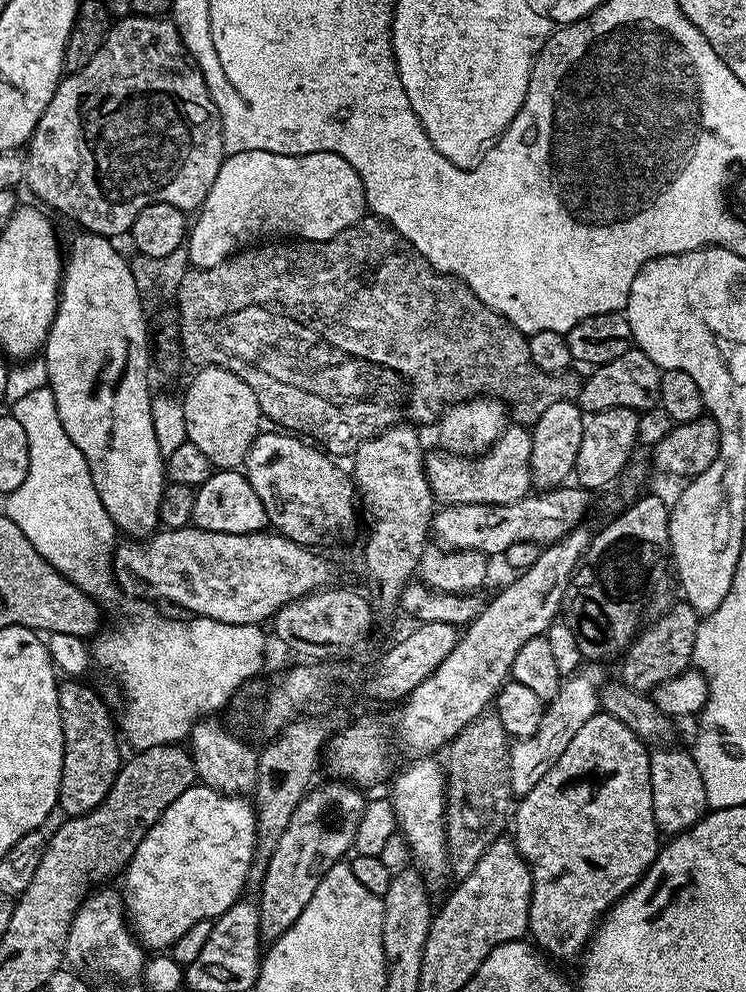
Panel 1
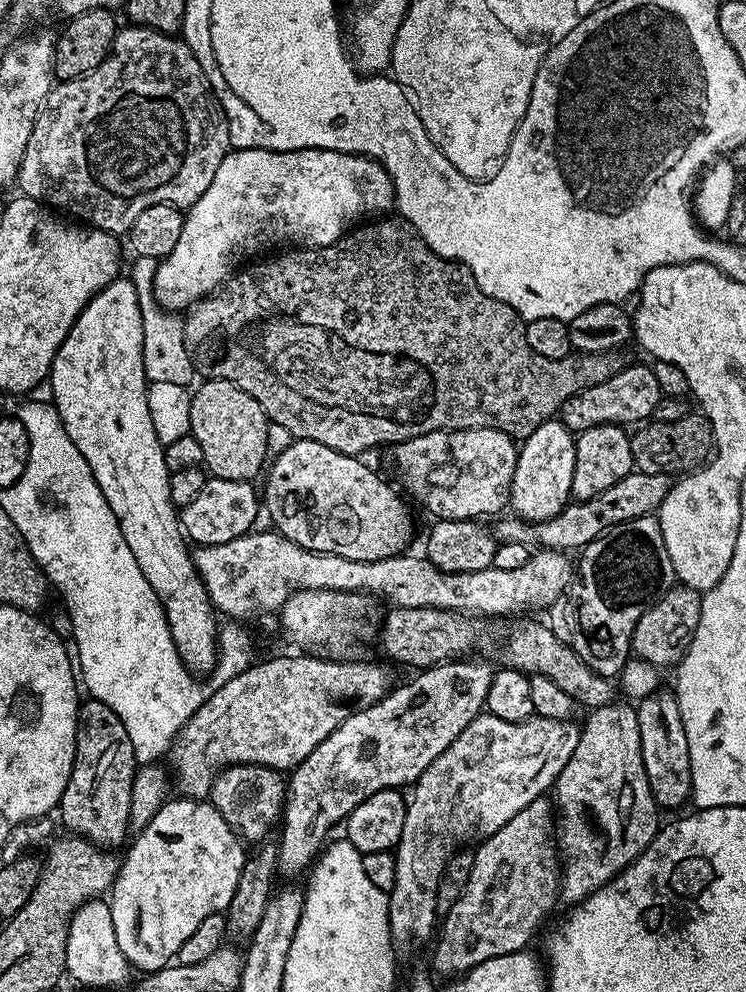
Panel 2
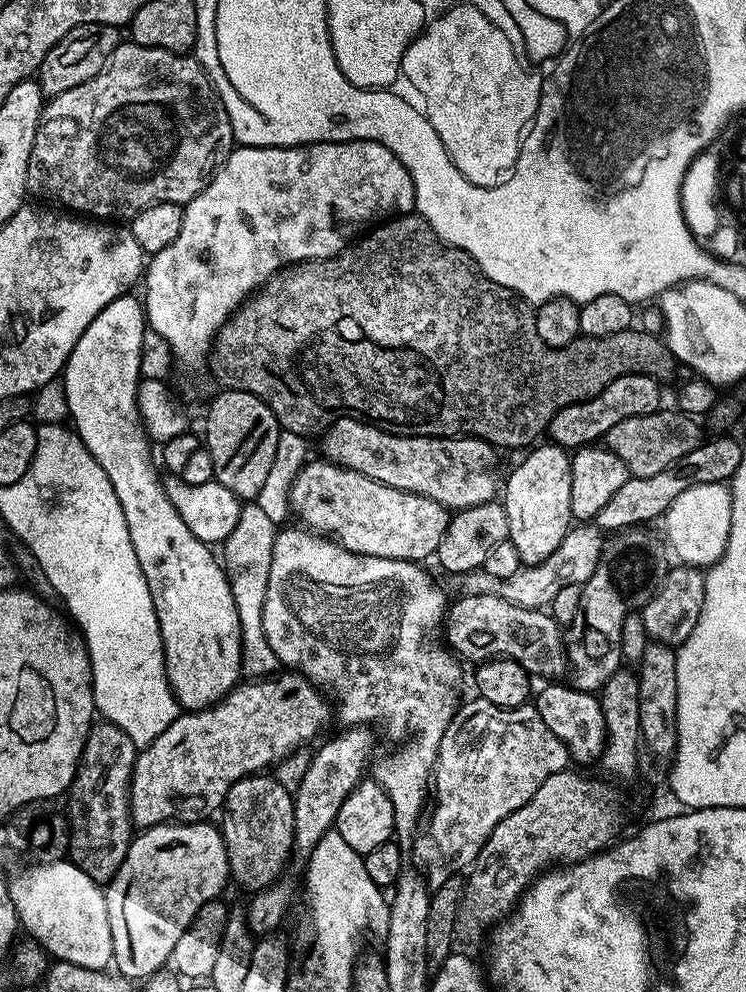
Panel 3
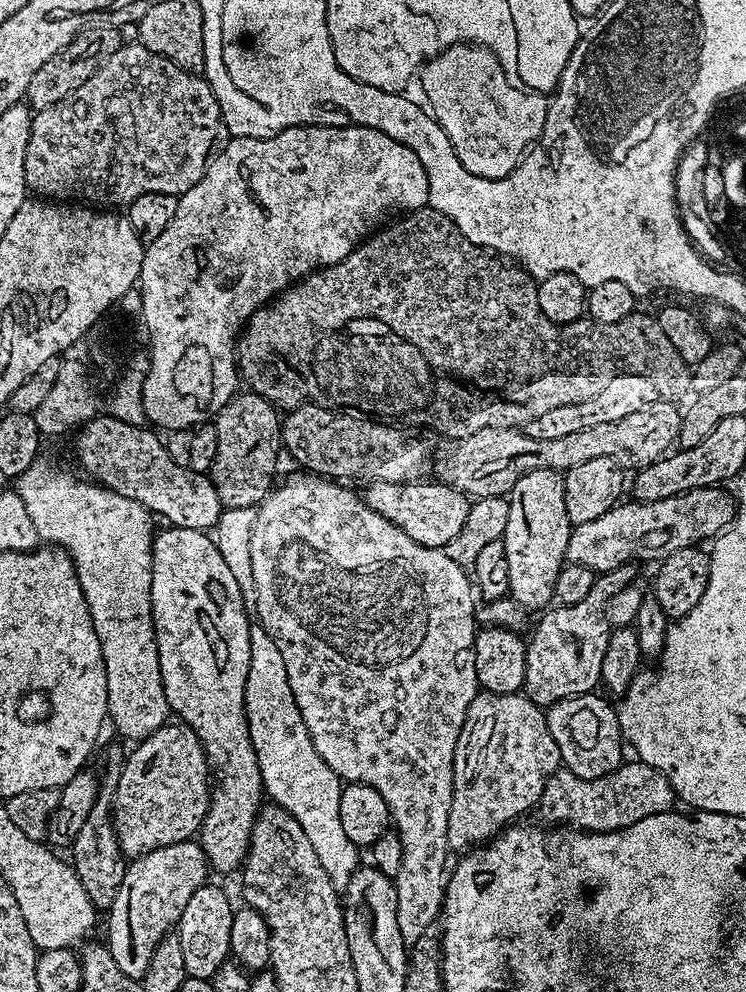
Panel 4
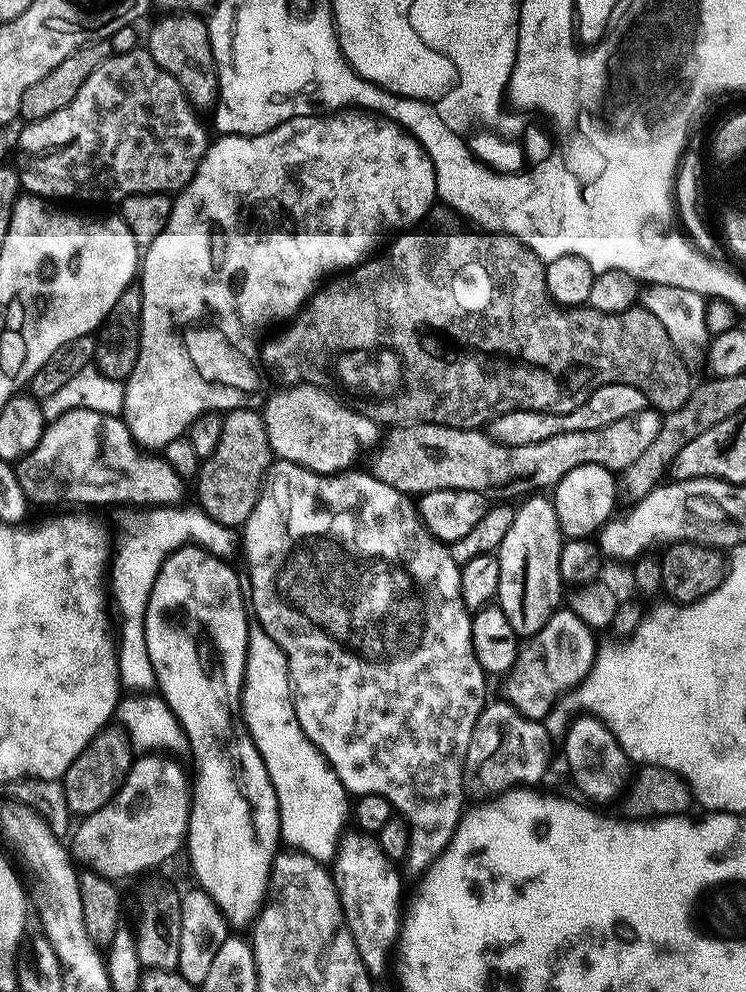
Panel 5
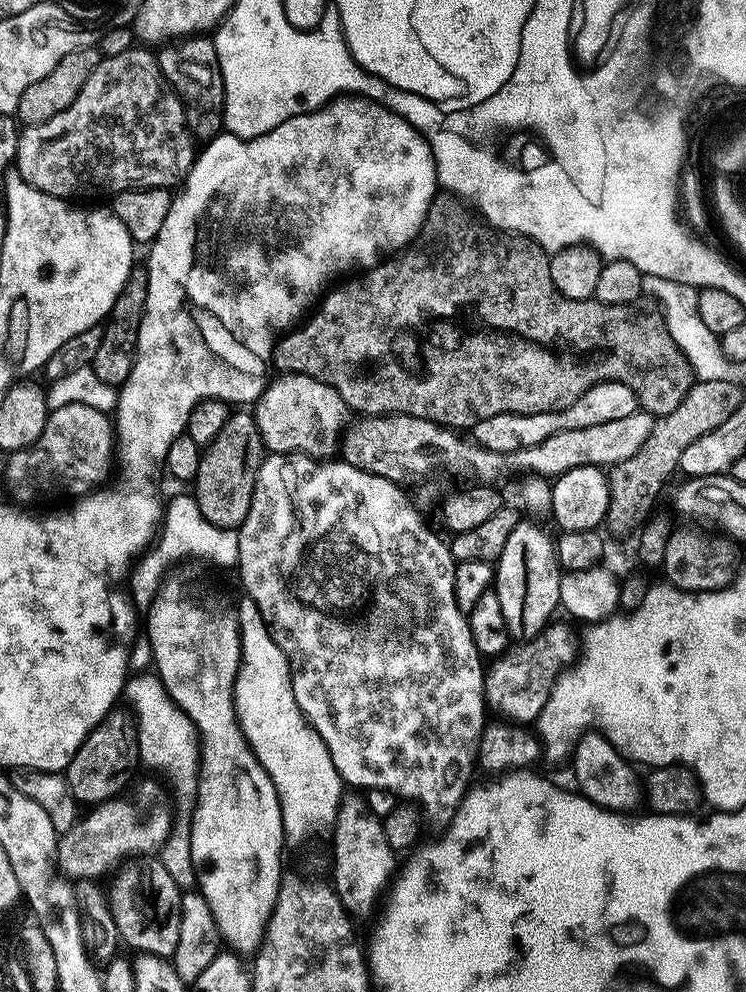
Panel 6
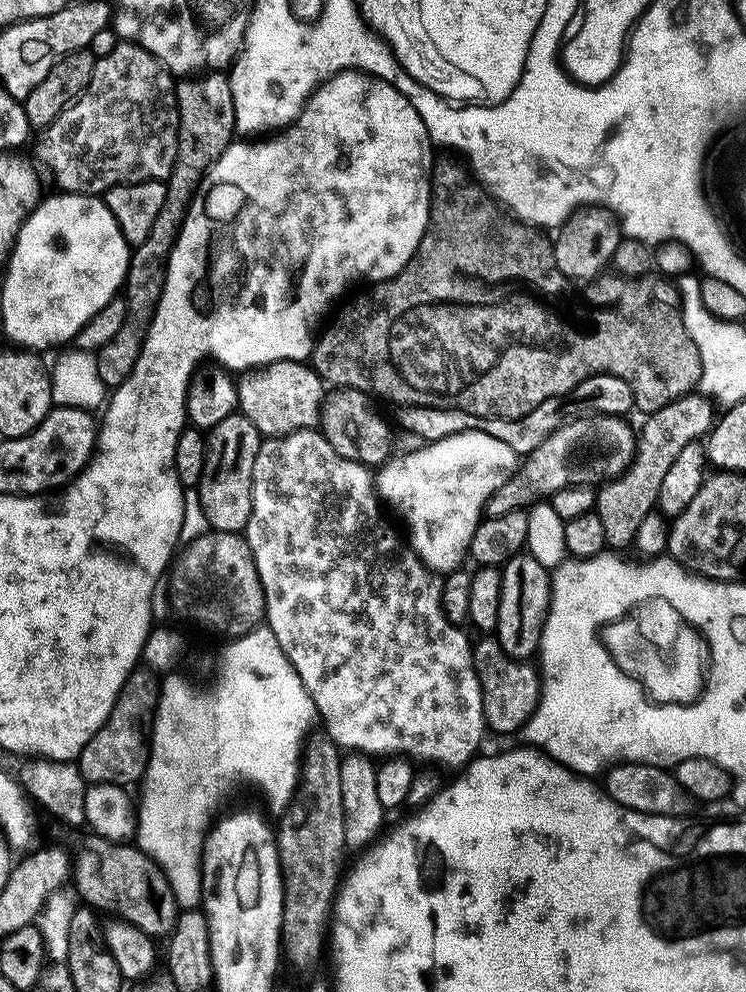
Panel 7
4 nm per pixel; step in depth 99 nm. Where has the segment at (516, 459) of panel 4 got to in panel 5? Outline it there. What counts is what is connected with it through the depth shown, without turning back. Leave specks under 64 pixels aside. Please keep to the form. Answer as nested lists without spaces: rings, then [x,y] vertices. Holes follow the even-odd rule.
[[[651,407],[642,409],[638,414],[634,414],[630,418],[621,418],[619,422],[610,422],[610,426],[602,426],[598,430],[574,430],[566,434],[554,434],[554,438],[546,438],[546,442],[530,442],[530,446],[508,446],[500,444],[499,441],[493,439],[488,435],[487,431],[477,430],[474,428],[447,428],[446,426],[438,426],[437,424],[409,424],[407,426],[400,426],[395,429],[395,436],[392,444],[376,458],[373,466],[370,466],[372,475],[377,476],[382,482],[386,482],[386,486],[390,486],[394,490],[407,494],[409,497],[416,498],[426,492],[433,492],[434,490],[446,490],[453,488],[454,490],[474,490],[475,492],[483,492],[485,494],[491,493],[491,488],[500,488],[503,484],[508,484],[511,480],[524,480],[527,476],[536,476],[536,480],[540,484],[548,484],[554,486],[562,478],[566,478],[566,474],[570,474],[570,470],[576,469],[578,466],[602,466],[609,468],[613,474],[623,473],[625,468],[630,466],[630,462],[634,462],[645,450],[650,446],[650,442],[654,442],[660,430],[660,423],[662,421],[661,413],[653,410]]]

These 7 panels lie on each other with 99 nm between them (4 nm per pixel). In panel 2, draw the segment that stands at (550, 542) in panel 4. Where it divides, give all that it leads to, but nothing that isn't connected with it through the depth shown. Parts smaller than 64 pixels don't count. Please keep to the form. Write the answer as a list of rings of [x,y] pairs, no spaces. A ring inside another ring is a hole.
[[[559,418],[542,422],[534,434],[530,434],[519,445],[516,453],[514,482],[510,508],[519,519],[529,522],[549,520],[570,503],[574,482],[574,450],[576,436]]]

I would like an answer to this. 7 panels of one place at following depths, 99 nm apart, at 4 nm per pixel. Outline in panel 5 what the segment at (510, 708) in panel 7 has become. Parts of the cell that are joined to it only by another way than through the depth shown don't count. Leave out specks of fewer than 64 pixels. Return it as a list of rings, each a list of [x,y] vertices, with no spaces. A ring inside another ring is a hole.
[[[557,610],[534,635],[519,645],[516,661],[502,680],[503,695],[509,704],[532,720],[543,721],[544,715],[559,702],[560,696],[579,688],[596,660],[597,633],[575,612]]]

